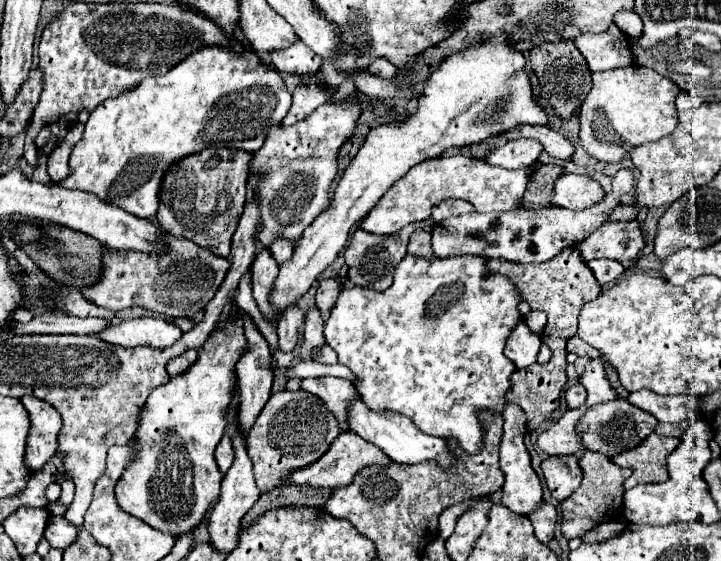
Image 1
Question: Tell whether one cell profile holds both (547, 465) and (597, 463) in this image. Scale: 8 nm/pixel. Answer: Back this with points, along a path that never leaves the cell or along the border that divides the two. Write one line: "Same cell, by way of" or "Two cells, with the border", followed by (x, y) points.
Two cells, with the border (561, 503), (578, 490), (583, 480), (578, 456)

